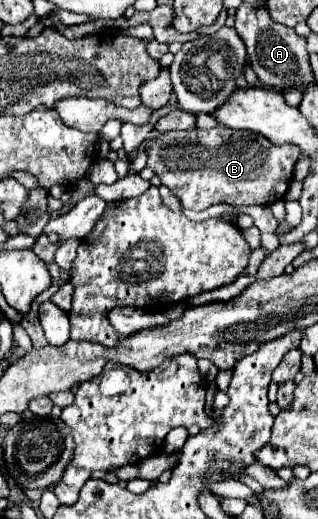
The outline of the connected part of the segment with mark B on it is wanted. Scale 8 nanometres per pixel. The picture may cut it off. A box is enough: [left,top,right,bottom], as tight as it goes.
[146,125,298,211]

